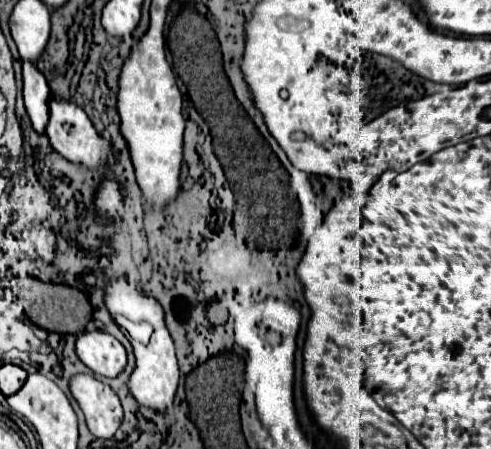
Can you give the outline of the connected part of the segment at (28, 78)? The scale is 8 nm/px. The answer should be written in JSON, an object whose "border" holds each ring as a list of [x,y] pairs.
{"border":[[[23,60],[23,98],[25,108],[31,118],[33,128],[43,134],[45,126],[49,122],[49,86],[45,76],[37,70],[35,64],[29,64],[29,60]]]}

